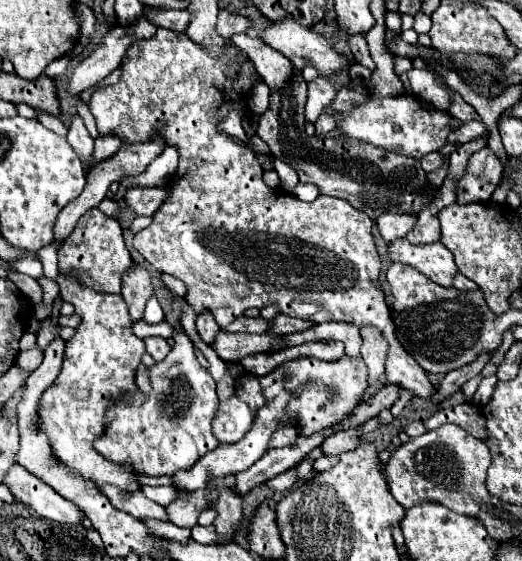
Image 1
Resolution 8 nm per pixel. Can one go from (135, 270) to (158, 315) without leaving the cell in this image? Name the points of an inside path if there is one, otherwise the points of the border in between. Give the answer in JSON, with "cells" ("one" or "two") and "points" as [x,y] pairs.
{"cells":"two","points":[[143,319],[143,312],[145,311],[146,303],[152,298],[152,295],[154,294]]}

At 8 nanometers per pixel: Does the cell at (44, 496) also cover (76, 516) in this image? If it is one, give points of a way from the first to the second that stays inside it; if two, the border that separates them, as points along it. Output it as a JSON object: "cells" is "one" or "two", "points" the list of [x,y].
{"cells":"one","points":[[60,505]]}

